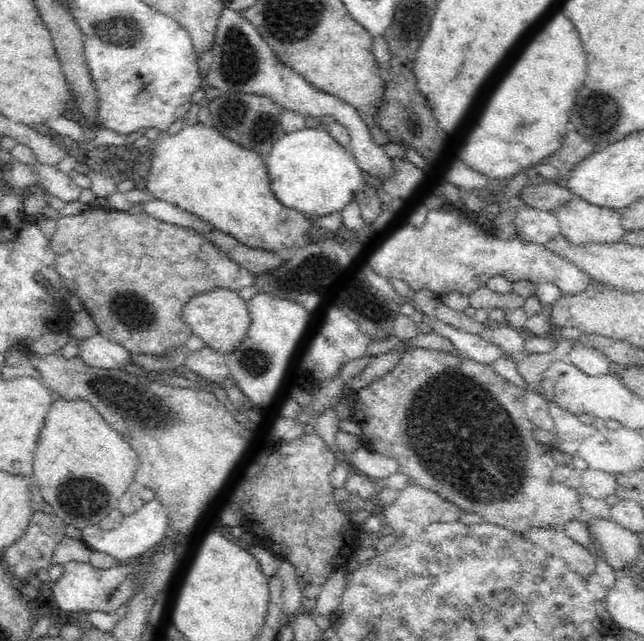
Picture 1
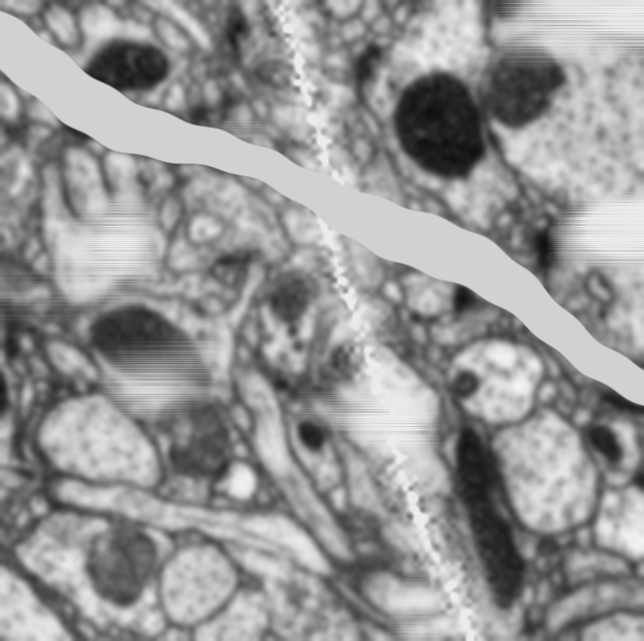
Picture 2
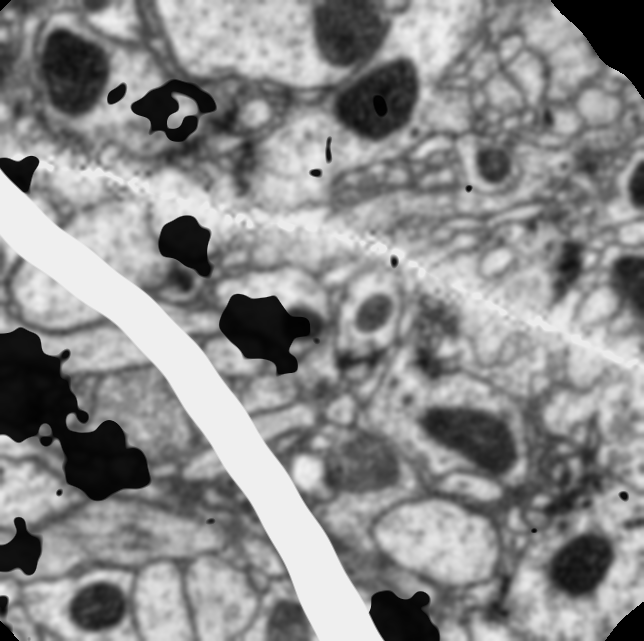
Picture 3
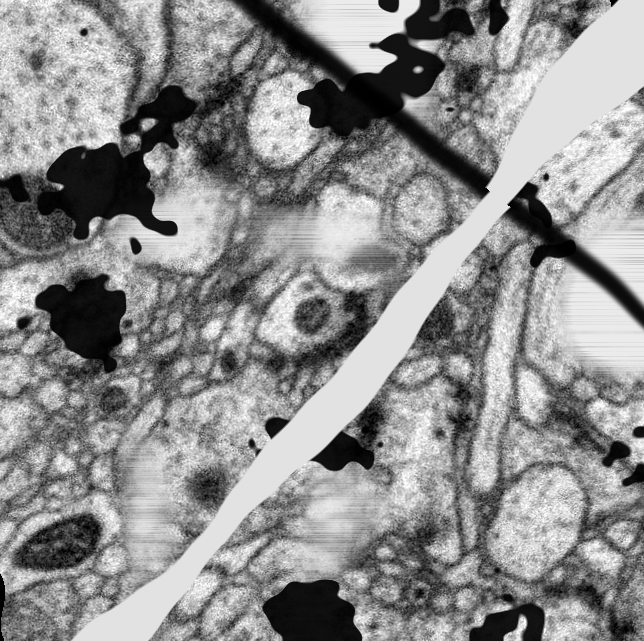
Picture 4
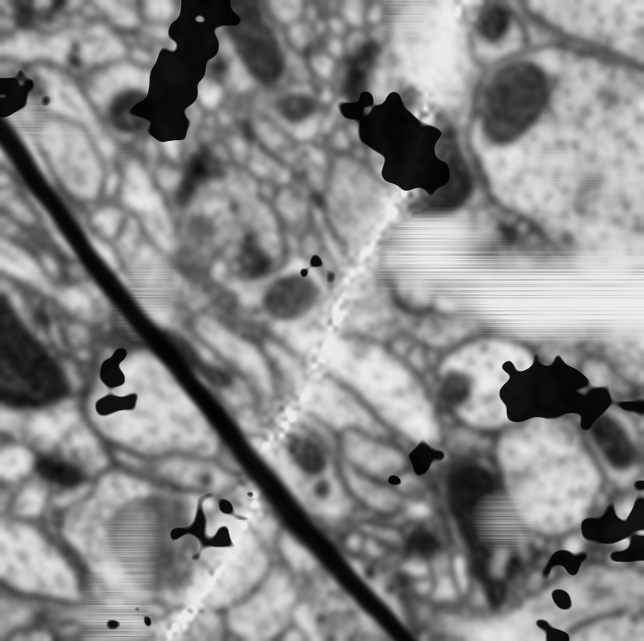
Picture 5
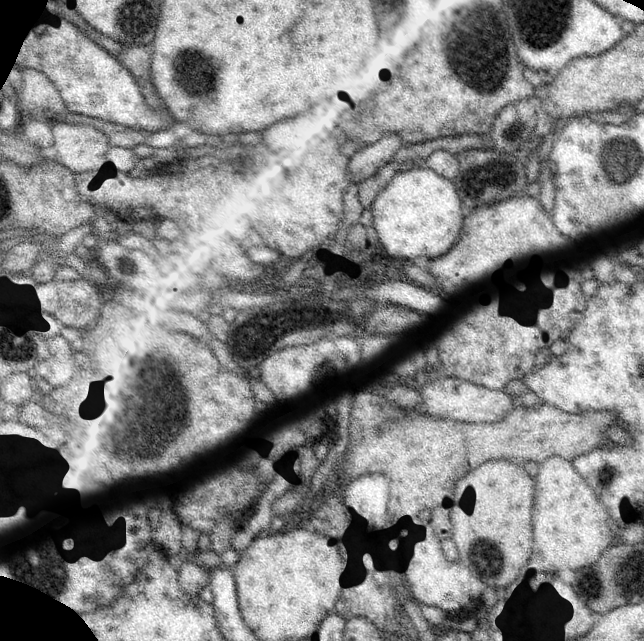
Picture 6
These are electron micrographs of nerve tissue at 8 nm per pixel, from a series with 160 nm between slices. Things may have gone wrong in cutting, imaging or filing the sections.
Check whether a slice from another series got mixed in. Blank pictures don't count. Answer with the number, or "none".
none

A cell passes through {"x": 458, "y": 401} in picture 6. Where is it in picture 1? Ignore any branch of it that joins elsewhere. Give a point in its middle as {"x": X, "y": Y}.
{"x": 100, "y": 352}

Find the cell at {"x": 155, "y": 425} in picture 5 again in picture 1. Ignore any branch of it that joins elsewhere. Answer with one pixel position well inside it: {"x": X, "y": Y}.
{"x": 218, "y": 593}

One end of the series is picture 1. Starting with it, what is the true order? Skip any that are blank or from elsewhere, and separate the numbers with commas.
1, 6, 4, 3, 2, 5

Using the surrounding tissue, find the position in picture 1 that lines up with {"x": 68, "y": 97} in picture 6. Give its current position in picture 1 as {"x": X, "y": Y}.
{"x": 631, "y": 196}

